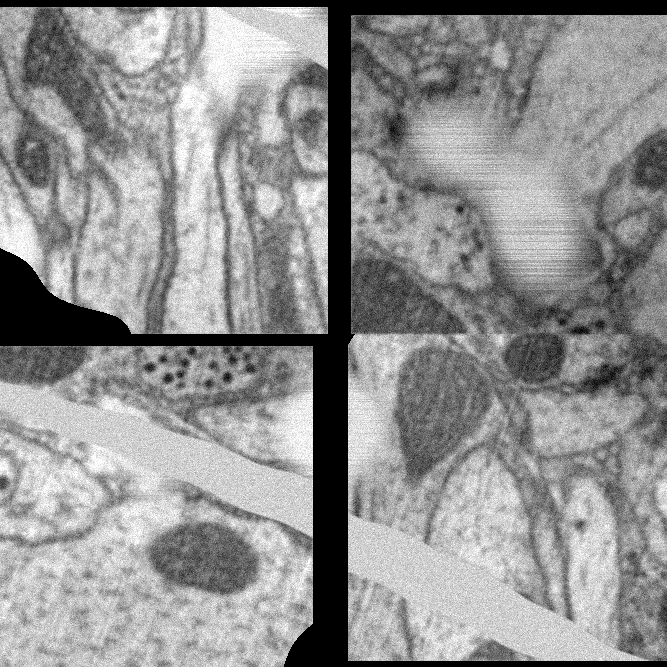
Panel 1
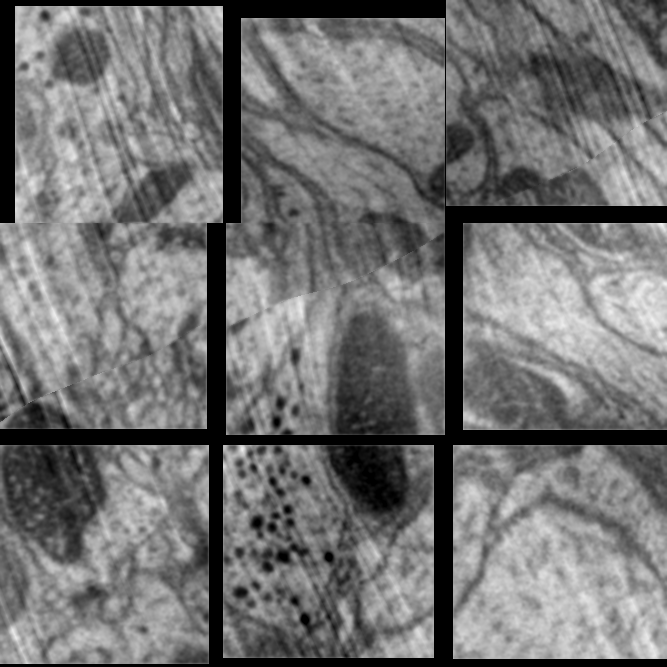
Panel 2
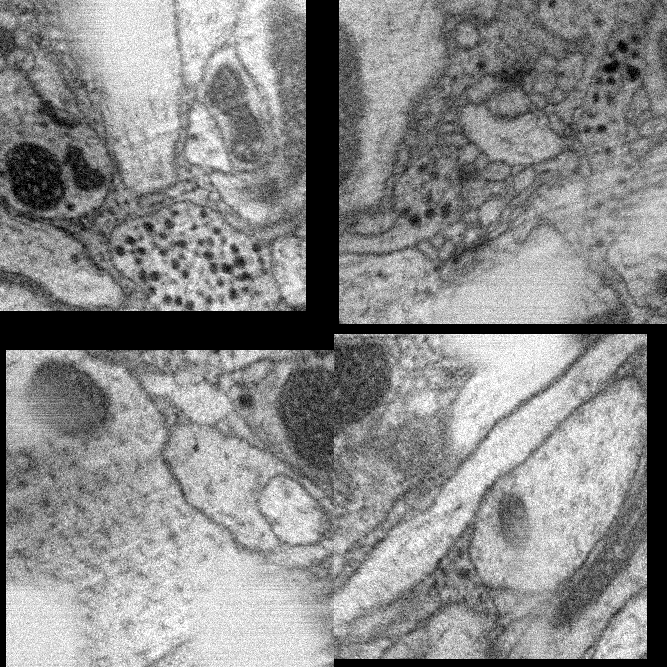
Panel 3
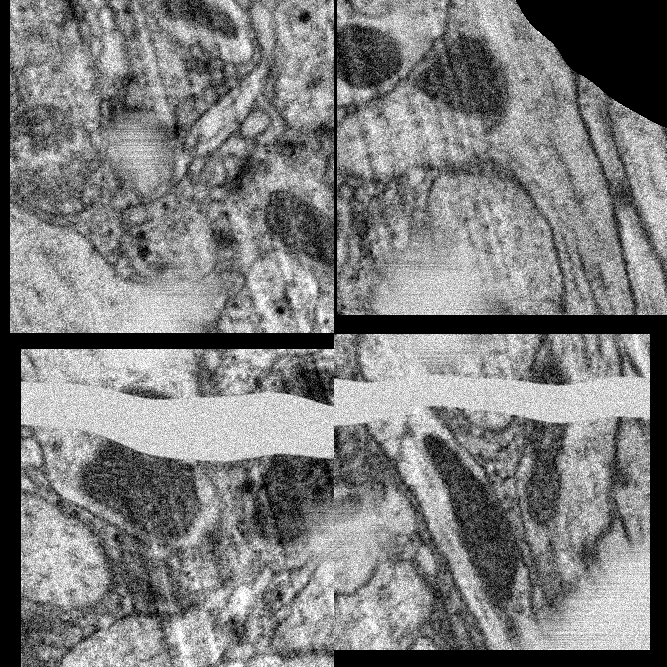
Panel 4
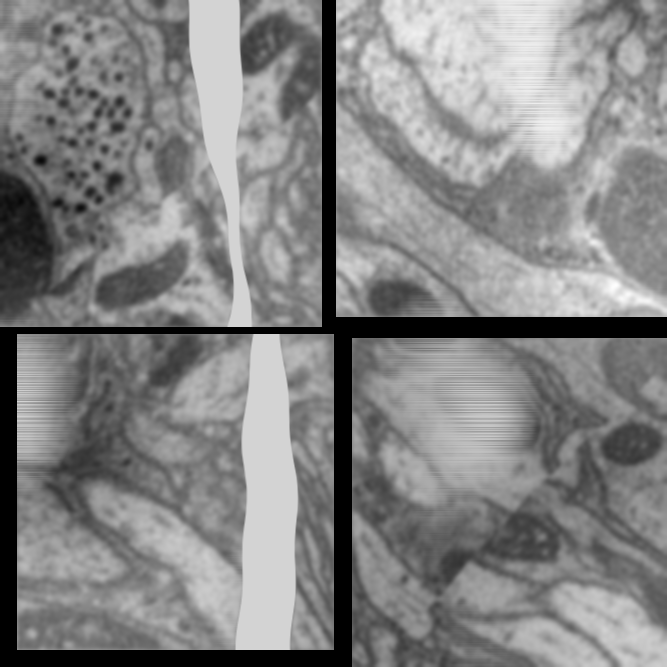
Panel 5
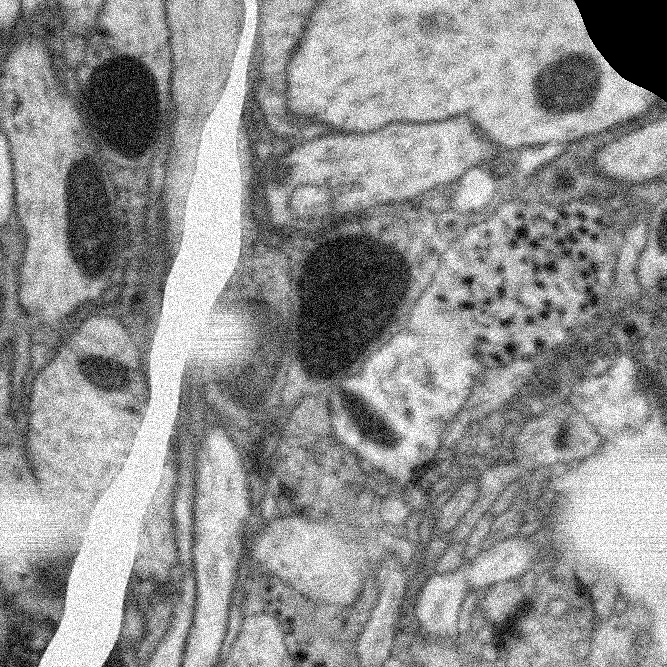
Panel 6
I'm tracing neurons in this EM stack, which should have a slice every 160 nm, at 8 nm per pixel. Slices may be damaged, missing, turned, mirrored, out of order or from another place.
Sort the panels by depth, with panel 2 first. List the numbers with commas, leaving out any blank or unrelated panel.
2, 5, 6, 3, 1, 4

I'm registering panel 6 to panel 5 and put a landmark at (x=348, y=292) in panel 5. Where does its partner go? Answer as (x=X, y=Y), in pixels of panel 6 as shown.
(x=94, y=55)

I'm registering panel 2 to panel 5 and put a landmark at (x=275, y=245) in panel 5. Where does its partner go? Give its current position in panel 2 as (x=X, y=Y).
(x=101, y=339)

